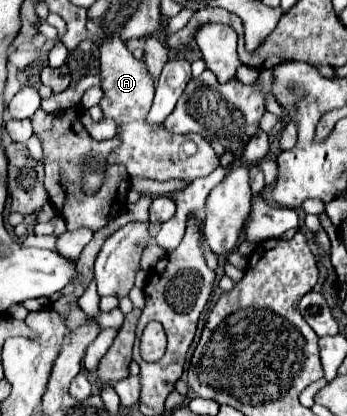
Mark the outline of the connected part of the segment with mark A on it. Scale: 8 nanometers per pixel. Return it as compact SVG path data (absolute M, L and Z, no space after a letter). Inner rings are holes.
M89 19L87 31L91 33L93 39L97 39L103 45L101 55L99 55L103 99L99 101L99 107L103 109L105 119L111 119L117 123L117 137L121 139L121 143L113 151L115 163L125 165L131 177L147 177L147 179L157 179L157 181L167 181L167 179L193 181L193 179L207 177L209 173L213 173L215 167L219 165L219 157L215 155L213 147L207 143L205 137L197 133L173 135L173 133L167 133L163 127L151 129L151 125L147 125L145 117L153 103L155 81L147 73L145 63L135 59L119 37L101 39L99 19L97 21Z

